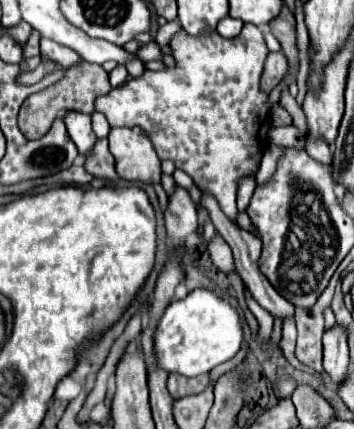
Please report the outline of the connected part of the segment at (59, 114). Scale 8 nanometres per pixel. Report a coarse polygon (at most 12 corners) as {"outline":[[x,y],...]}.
{"outline":[[81,62],[19,112],[29,140],[49,132],[67,112],[93,114],[111,90],[103,66]]}

